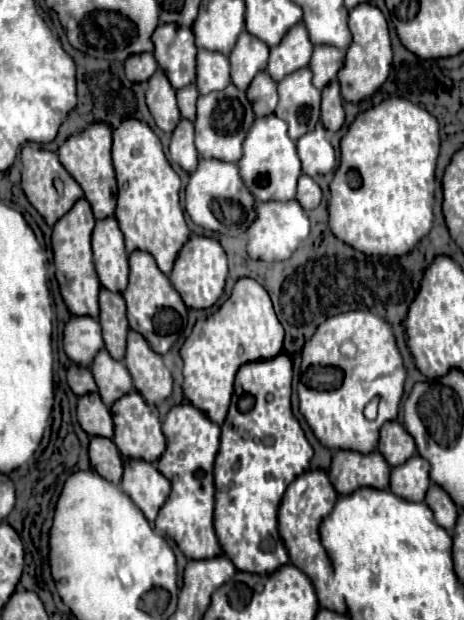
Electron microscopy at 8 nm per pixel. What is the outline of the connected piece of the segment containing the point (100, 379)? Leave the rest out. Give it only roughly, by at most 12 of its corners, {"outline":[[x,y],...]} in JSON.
{"outline":[[105,348],[91,362],[101,400],[111,406],[133,390],[121,360]]}

